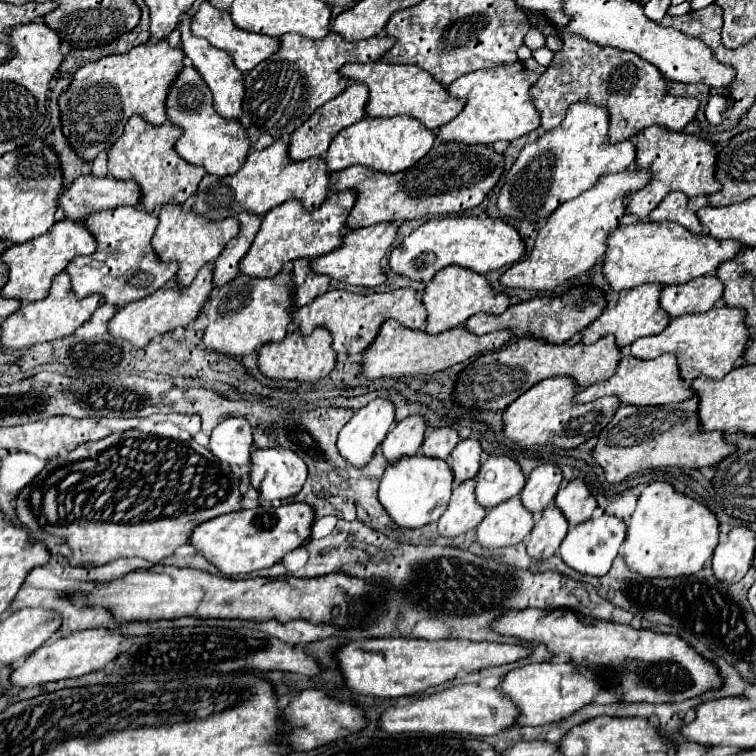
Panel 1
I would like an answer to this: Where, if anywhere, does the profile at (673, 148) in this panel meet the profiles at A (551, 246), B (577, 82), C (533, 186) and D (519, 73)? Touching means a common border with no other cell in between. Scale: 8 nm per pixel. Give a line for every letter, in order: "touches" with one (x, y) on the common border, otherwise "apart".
A: touches (638, 189)
B: touches (659, 125)
C: touches (635, 154)
D: apart

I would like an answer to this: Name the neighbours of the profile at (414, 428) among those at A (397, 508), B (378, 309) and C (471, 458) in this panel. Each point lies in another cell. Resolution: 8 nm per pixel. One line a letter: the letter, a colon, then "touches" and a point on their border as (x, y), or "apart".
A: touches (404, 456)
B: apart
C: apart

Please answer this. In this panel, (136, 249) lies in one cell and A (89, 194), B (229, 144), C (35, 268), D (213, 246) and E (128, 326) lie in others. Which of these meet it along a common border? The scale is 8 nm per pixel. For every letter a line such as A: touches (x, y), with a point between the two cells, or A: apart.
A: touches (109, 209)
B: apart
C: touches (85, 254)
D: touches (156, 253)
E: touches (148, 295)

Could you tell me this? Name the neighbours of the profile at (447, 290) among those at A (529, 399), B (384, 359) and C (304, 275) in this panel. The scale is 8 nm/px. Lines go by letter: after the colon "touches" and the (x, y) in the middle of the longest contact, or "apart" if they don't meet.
A: apart
B: touches (441, 331)
C: apart

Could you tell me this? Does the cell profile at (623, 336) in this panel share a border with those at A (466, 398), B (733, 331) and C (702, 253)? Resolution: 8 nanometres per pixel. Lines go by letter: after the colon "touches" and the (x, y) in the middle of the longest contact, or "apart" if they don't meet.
A: touches (602, 337)
B: touches (653, 334)
C: touches (642, 285)

